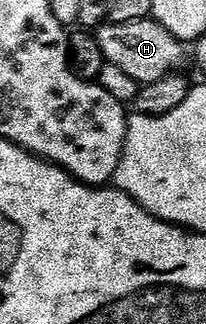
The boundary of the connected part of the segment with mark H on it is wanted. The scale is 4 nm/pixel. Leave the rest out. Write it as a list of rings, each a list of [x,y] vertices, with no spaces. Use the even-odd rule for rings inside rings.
[[[152,18],[138,20],[134,24],[105,24],[95,31],[98,44],[104,53],[104,61],[114,68],[122,68],[126,76],[138,83],[162,80],[162,76],[179,71],[184,62],[185,43],[180,42],[162,24]]]

